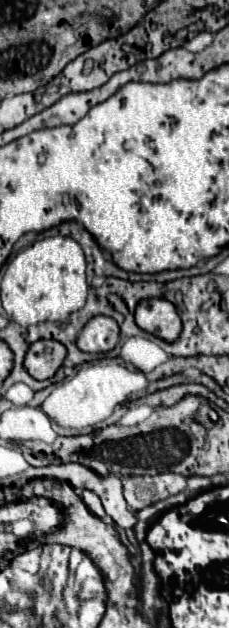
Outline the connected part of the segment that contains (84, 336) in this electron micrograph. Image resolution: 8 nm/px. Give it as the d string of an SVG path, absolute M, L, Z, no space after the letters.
M94 316L78 336L82 352L108 352L118 342L118 324L110 316Z

